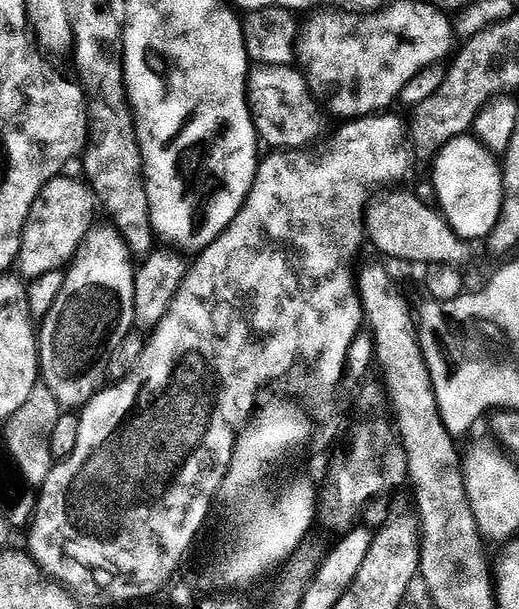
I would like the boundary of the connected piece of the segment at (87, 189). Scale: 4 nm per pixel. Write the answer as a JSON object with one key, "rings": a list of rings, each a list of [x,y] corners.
{"rings":[[[67,176],[54,177],[33,203],[27,226],[23,229],[23,245],[17,262],[18,272],[24,278],[34,279],[46,273],[60,272],[75,257],[83,240],[97,225],[95,216],[101,213],[101,202],[95,190],[86,180],[78,181]]]}

